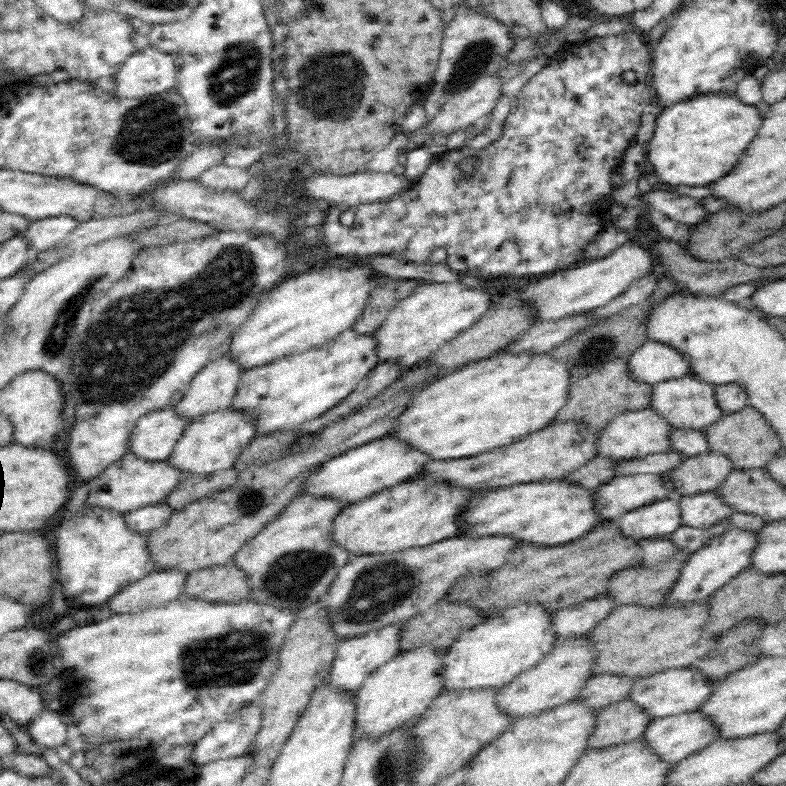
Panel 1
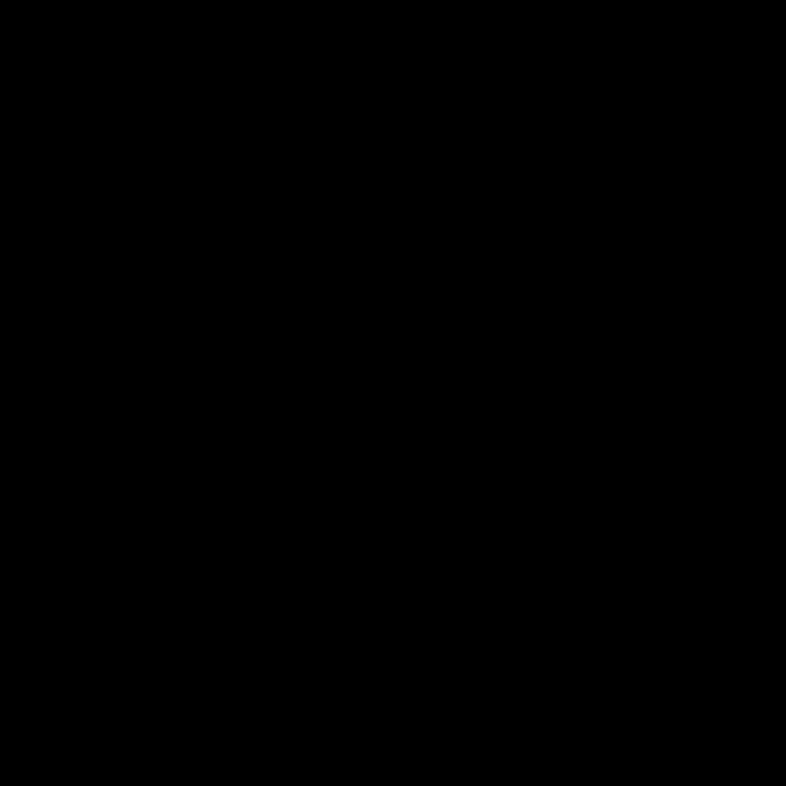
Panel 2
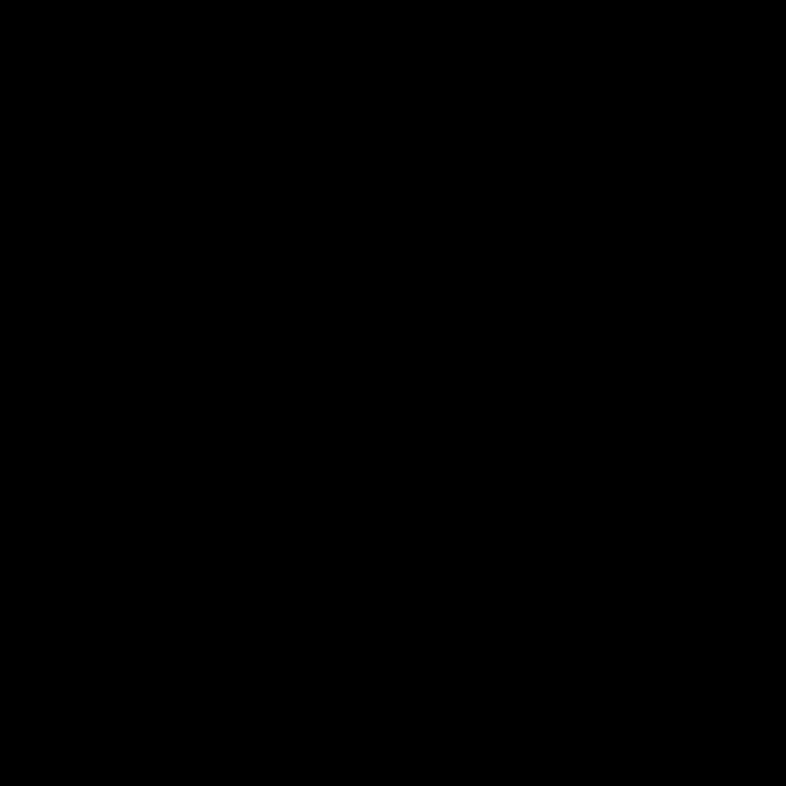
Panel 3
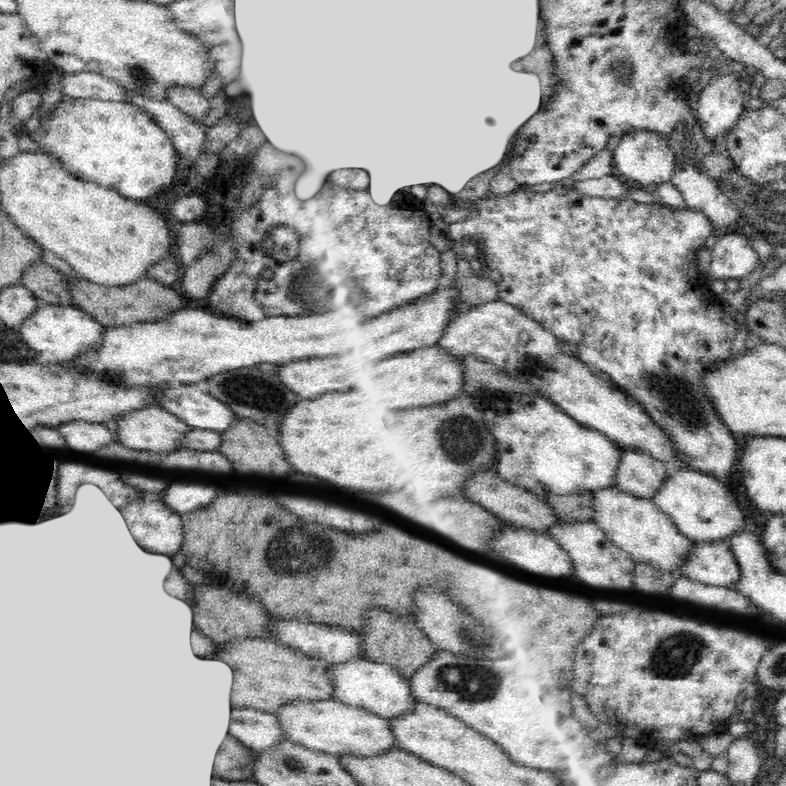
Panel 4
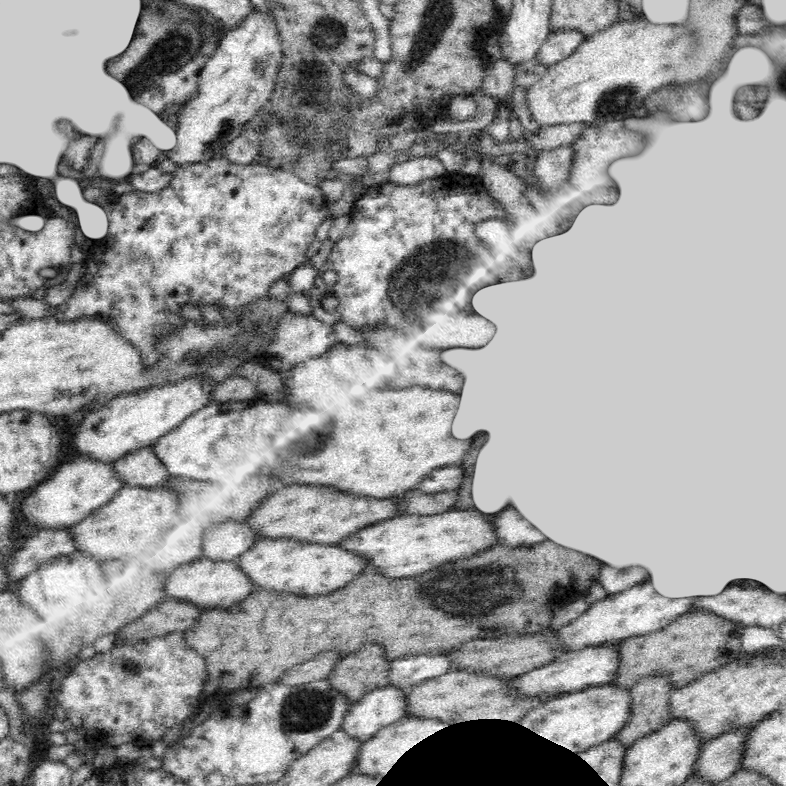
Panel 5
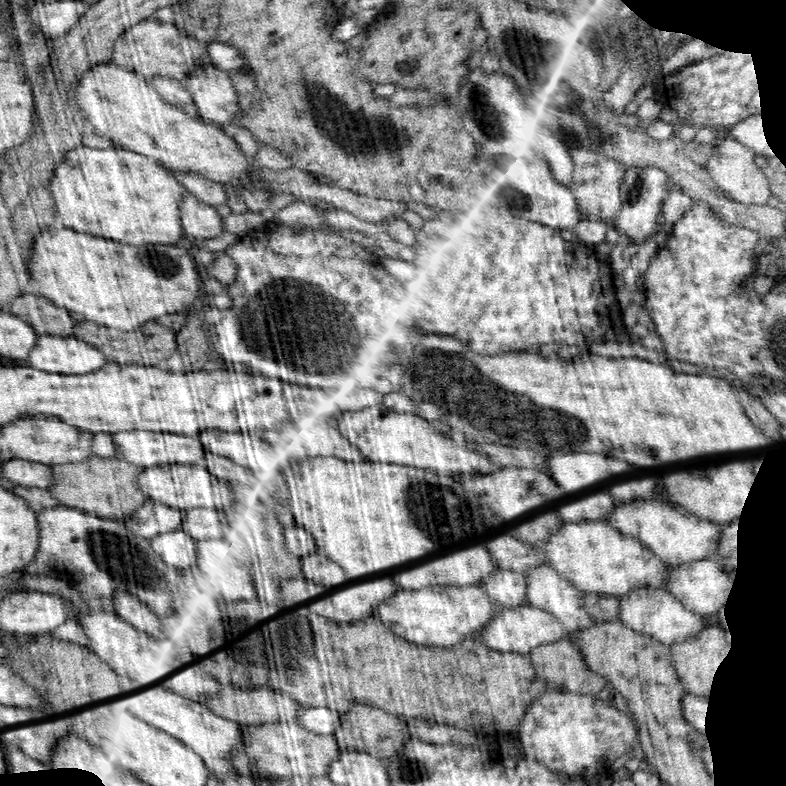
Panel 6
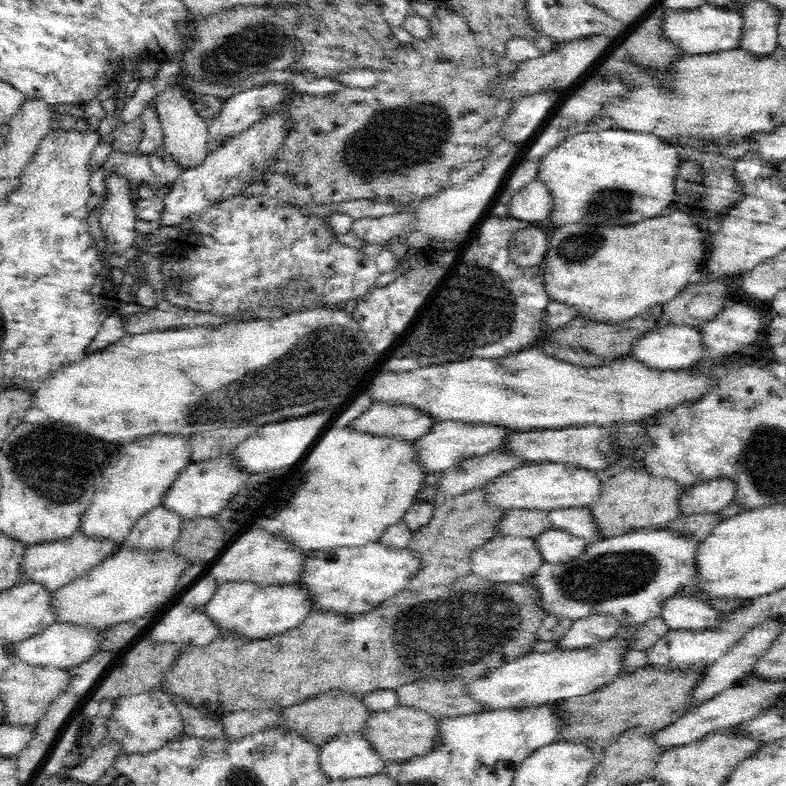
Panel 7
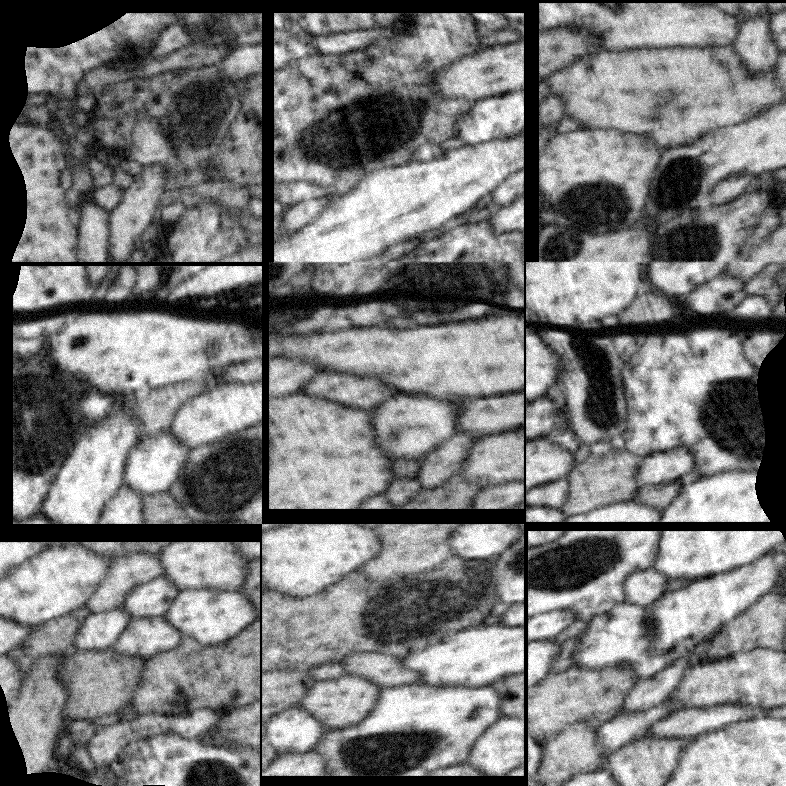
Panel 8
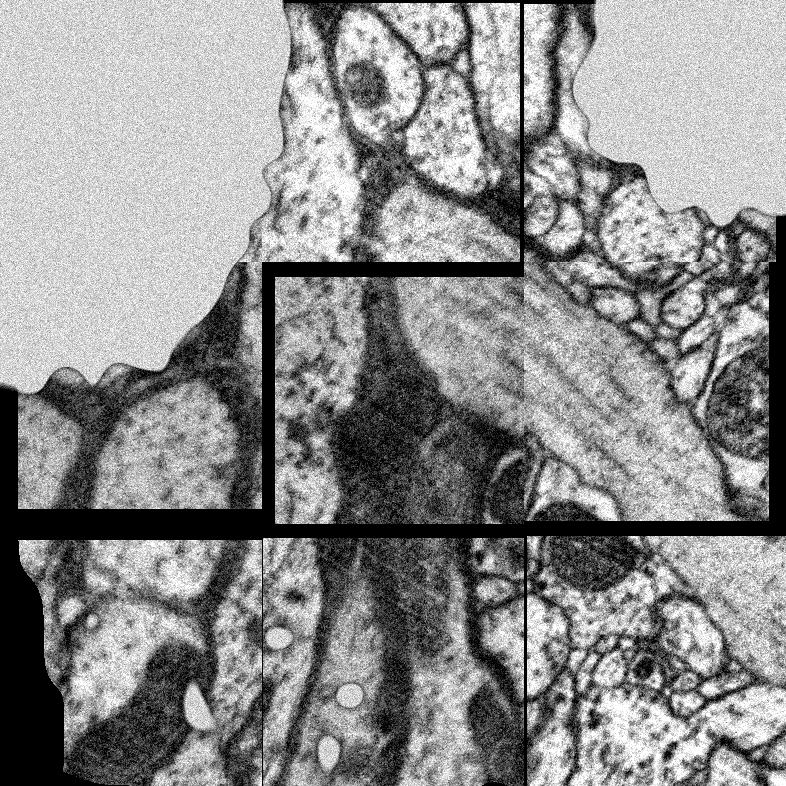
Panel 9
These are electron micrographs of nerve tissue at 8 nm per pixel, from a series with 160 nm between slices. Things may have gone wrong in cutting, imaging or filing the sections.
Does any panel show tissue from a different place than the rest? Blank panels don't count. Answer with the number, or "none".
9

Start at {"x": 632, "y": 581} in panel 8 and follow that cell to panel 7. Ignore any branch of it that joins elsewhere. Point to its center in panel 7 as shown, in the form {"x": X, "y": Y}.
{"x": 682, "y": 613}

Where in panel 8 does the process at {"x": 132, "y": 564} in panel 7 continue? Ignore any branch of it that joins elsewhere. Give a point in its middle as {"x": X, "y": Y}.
{"x": 61, "y": 579}

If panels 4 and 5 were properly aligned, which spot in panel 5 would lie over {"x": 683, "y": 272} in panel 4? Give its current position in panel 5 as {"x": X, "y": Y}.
{"x": 101, "y": 260}

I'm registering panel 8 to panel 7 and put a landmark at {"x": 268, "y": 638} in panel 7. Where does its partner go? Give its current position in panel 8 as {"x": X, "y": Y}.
{"x": 241, "y": 633}

